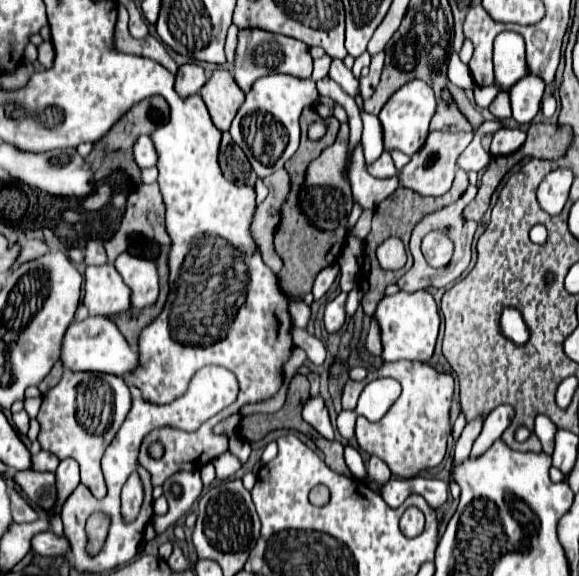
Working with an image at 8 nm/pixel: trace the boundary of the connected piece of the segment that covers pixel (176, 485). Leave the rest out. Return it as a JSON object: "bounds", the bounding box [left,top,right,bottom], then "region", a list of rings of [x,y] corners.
{"bounds":[154,471,202,533],"region":[[[182,471],[182,473],[174,473],[170,475],[164,485],[164,497],[168,499],[170,511],[164,517],[154,519],[154,531],[162,533],[166,531],[170,525],[174,525],[184,513],[190,511],[190,507],[194,505],[194,501],[200,497],[202,493],[202,481],[200,481],[200,473],[198,471]]]}

